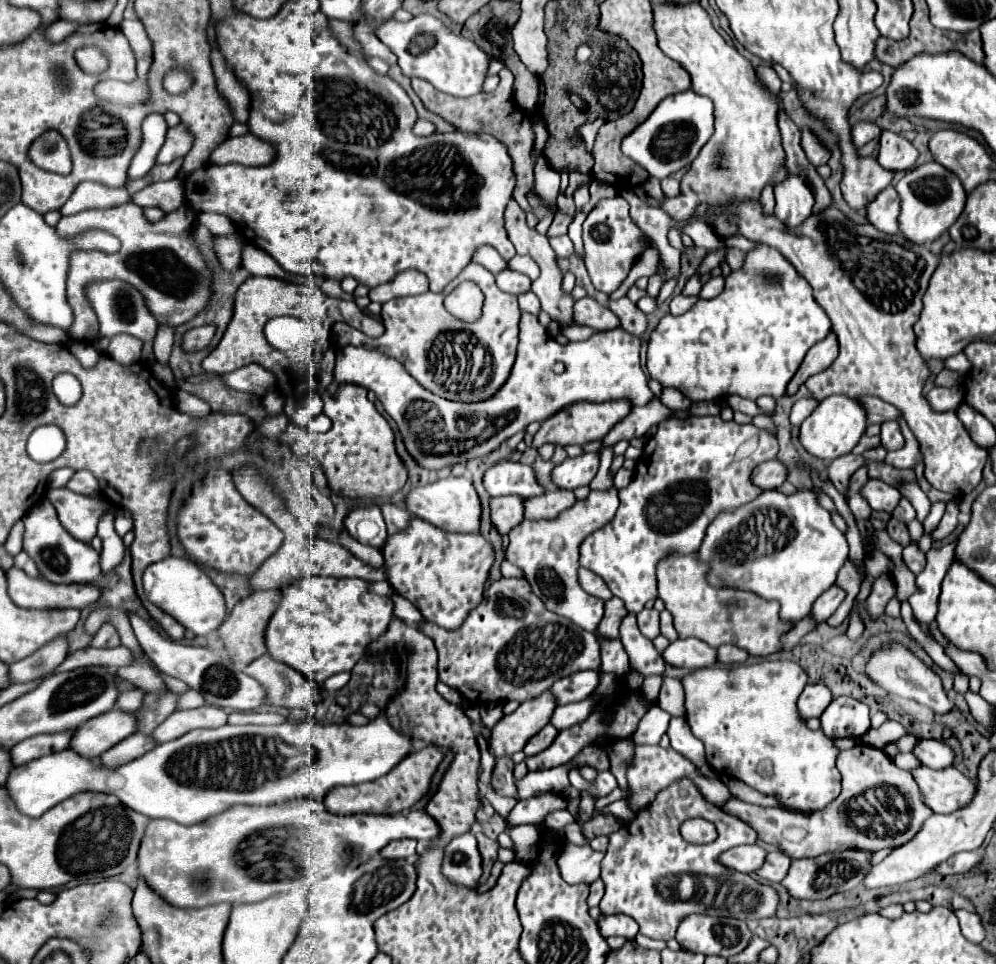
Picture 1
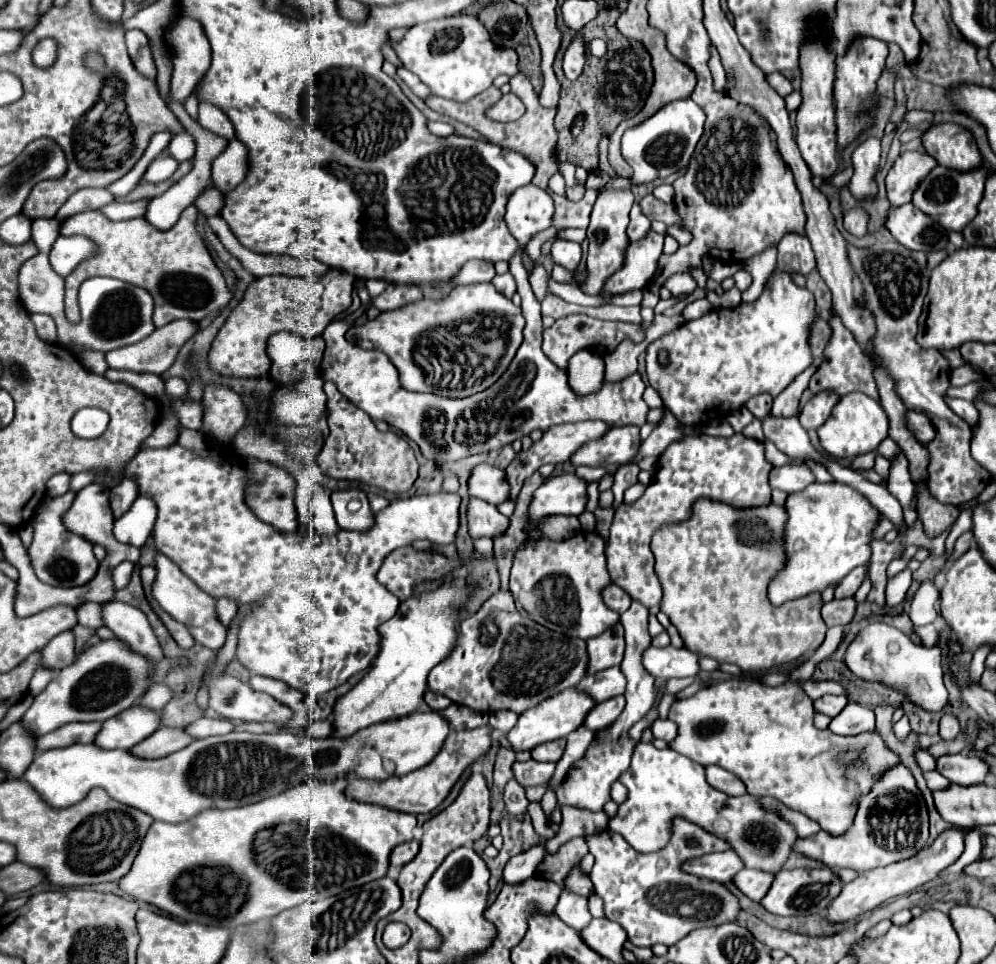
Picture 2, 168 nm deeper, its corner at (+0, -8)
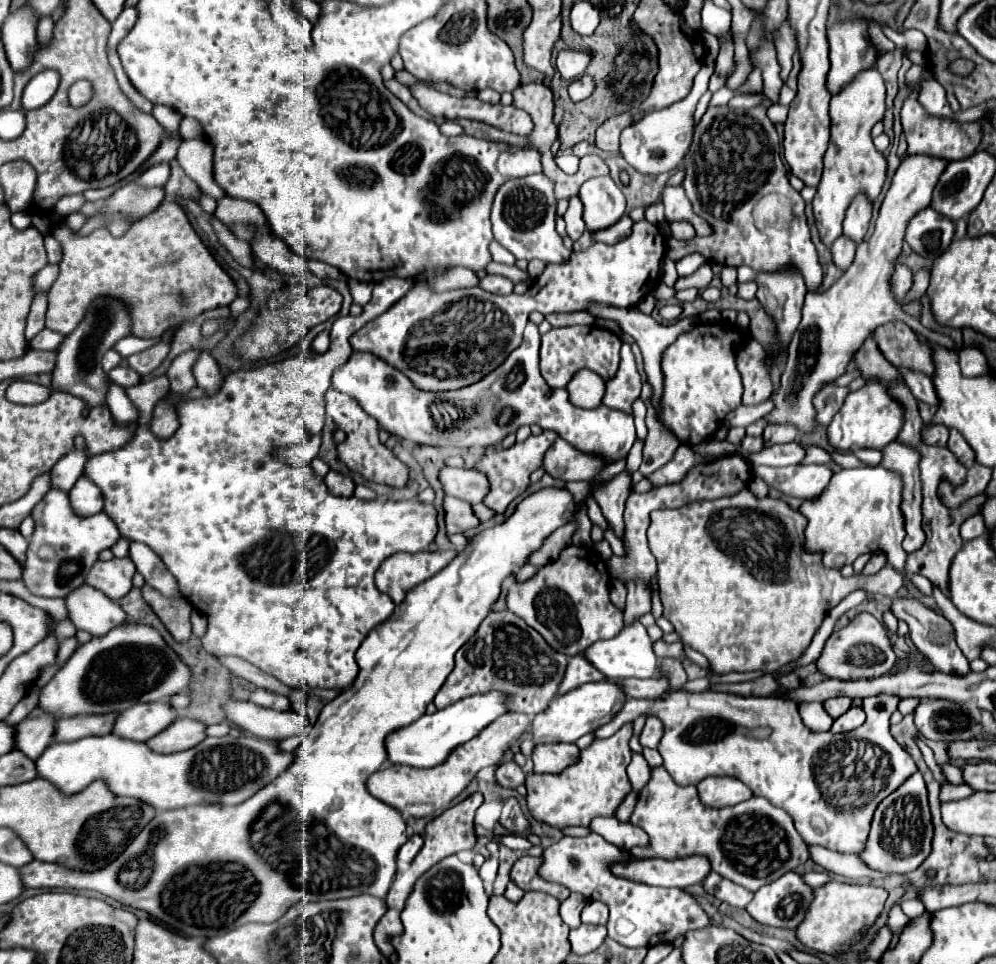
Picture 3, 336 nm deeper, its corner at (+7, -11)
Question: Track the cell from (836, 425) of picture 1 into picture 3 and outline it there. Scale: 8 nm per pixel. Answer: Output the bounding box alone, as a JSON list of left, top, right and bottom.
[827,382,903,450]

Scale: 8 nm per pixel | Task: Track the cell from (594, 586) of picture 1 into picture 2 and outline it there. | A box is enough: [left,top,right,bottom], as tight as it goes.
[604,585,632,613]

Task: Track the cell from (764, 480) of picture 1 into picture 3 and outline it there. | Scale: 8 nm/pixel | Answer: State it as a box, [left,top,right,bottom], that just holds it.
[755,466,833,498]

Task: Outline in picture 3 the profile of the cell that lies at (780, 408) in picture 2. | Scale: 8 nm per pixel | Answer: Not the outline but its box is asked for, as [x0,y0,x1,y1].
[763,424,799,446]

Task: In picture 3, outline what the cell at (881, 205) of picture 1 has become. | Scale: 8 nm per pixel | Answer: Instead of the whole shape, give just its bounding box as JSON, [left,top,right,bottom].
[905,208,955,258]

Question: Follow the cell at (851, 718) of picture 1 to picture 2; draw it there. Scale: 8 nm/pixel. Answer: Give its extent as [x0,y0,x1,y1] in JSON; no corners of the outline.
[830,703,874,735]

